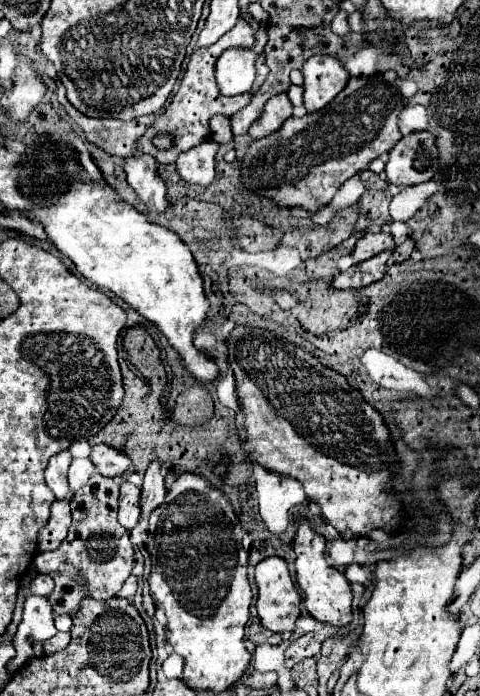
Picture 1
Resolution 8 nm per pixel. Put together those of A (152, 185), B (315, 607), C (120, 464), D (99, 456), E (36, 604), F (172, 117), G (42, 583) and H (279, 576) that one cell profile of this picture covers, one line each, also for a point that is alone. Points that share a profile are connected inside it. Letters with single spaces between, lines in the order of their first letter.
A
B
C D
E
F
G
H

